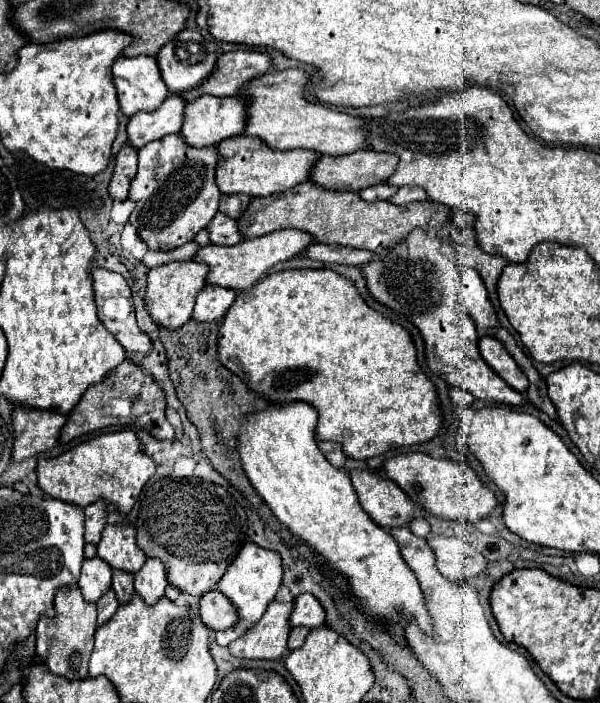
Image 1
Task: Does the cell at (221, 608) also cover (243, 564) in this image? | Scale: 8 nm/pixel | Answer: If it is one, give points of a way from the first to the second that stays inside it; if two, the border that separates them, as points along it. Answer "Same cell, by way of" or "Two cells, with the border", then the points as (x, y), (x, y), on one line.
Two cells, with the border (212, 632), (233, 628), (239, 622), (239, 614), (235, 605), (216, 588)

